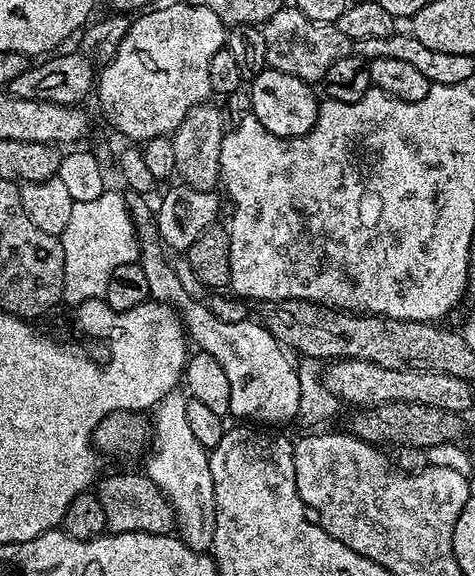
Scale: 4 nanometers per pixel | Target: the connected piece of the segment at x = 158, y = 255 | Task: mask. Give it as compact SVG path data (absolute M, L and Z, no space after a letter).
M130 190L123 197L133 220L134 230L137 231L137 264L147 276L150 298L177 310L191 344L201 352L212 355L227 372L228 385L231 388L231 416L250 423L284 423L292 418L295 420L299 416L302 387L297 368L288 359L289 354L285 348L261 322L249 318L237 323L223 321L211 312L209 306L190 297L178 277L177 268L166 259L168 255L159 239L156 215L153 206L147 202L149 200L143 194Z

